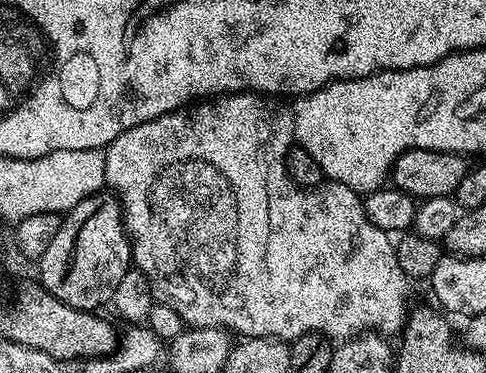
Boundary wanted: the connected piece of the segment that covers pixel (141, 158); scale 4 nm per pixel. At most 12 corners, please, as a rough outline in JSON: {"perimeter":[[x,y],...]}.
{"perimeter":[[288,105],[107,147],[132,265],[186,327],[400,335],[362,195],[289,181]]}

